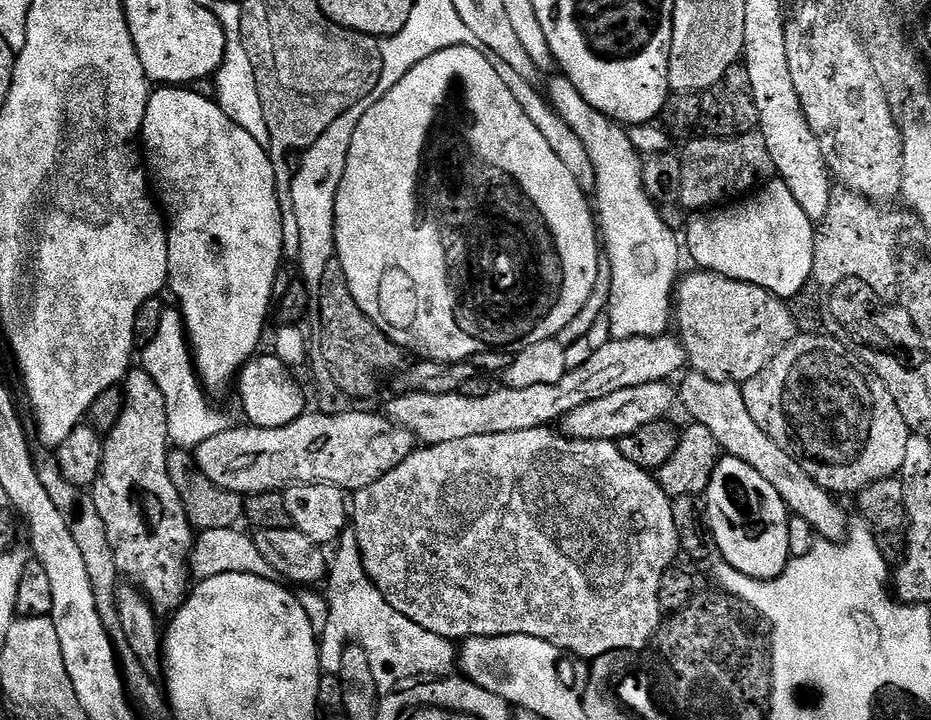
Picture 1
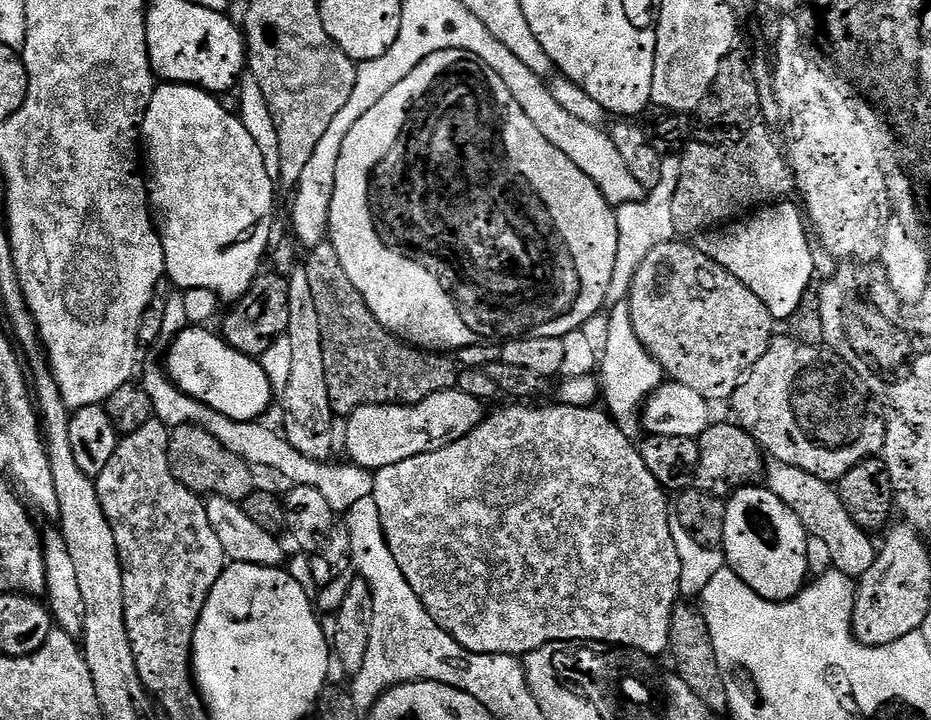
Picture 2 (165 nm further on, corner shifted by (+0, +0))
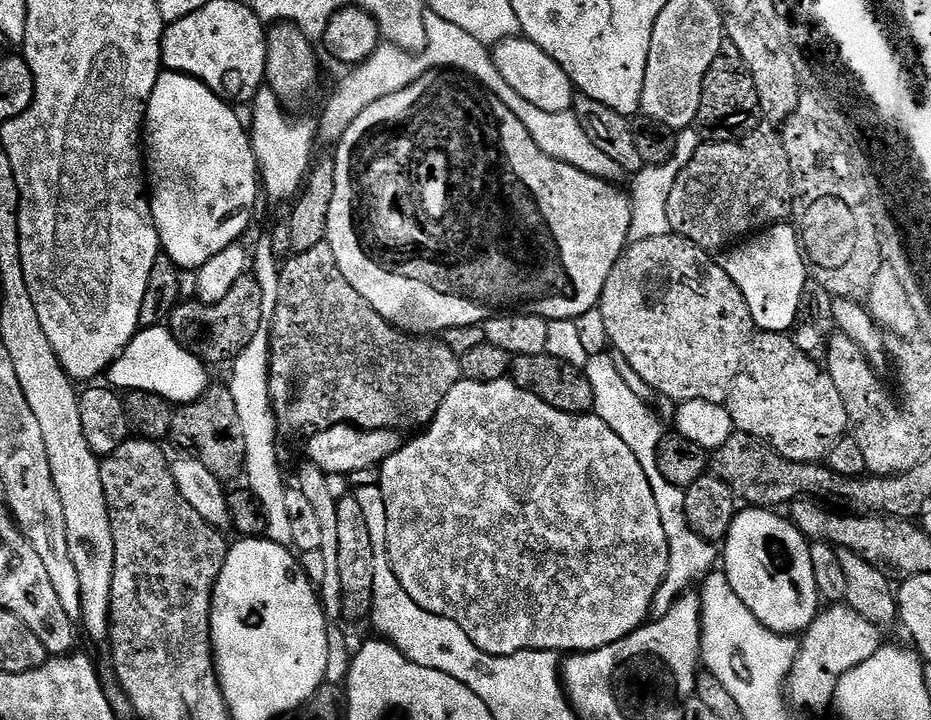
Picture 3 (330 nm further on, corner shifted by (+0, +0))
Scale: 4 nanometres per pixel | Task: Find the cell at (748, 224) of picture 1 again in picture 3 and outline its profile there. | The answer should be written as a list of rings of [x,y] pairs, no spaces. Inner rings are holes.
[[[788,222],[773,224],[737,243],[728,254],[722,260],[724,269],[746,298],[753,325],[761,332],[791,333],[798,314],[798,302],[802,302],[804,284],[810,278],[795,227]]]

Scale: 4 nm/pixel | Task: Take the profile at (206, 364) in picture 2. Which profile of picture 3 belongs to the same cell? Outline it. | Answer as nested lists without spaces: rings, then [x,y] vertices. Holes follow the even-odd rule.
[[[140,328],[136,337],[106,373],[106,380],[113,389],[128,392],[153,392],[164,396],[173,405],[189,404],[200,399],[210,385],[209,369],[203,360],[183,344],[176,341],[171,328]]]

